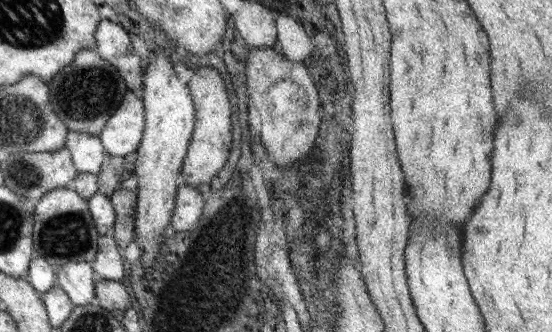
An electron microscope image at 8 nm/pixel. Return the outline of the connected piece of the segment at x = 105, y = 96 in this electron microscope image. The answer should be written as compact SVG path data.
M79 50L75 59L48 83L53 111L70 131L99 135L125 95L121 74L96 50Z

